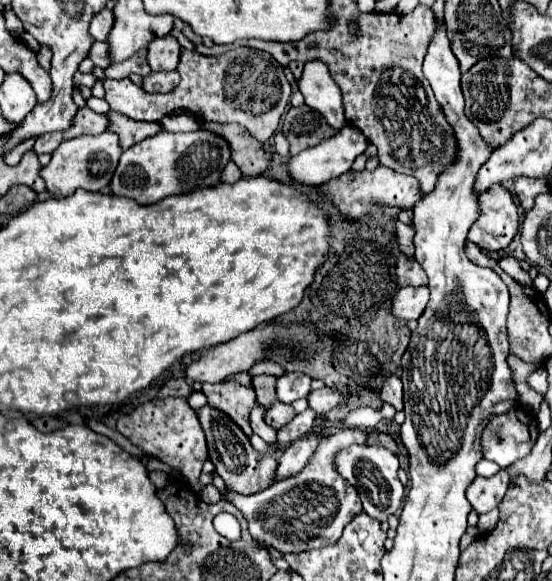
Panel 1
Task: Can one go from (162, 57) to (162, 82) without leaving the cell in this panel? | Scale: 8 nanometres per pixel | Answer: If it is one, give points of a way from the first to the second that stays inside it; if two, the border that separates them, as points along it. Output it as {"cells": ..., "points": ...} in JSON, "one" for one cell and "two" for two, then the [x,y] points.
{"cells":"two","points":[[151,72],[168,72],[177,70]]}

